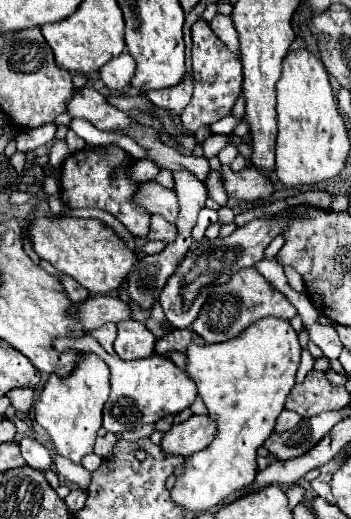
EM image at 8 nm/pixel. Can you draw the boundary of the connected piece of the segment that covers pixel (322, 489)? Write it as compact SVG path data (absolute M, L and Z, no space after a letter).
M321 474L319 478L315 478L315 480L311 482L311 488L315 490L315 494L317 494L317 496L325 498L327 502L333 502L333 496L331 496L331 492L329 492L329 480L331 480L331 476Z

